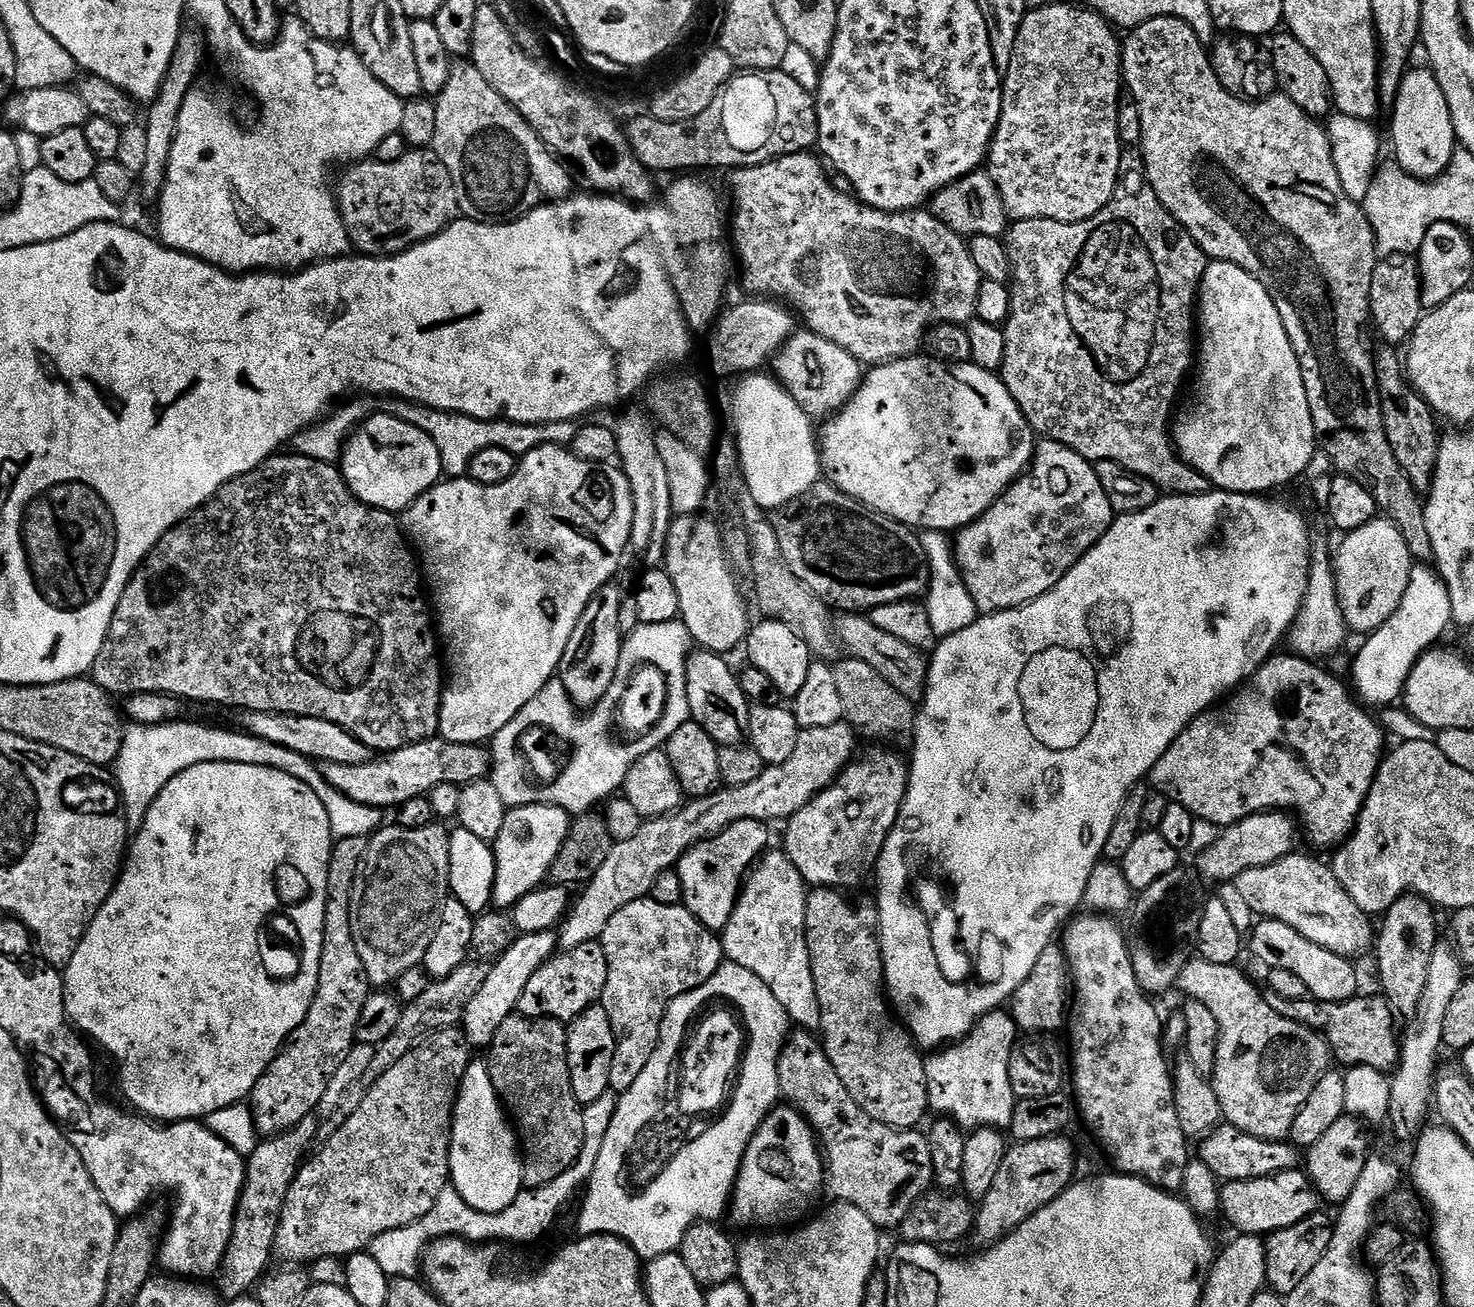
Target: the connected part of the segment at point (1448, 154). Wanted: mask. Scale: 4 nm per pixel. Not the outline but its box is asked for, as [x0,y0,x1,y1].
[1390,66,1458,180]

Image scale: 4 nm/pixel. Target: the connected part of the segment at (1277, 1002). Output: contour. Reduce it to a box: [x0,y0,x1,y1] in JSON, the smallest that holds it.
[1265,990,1401,1074]

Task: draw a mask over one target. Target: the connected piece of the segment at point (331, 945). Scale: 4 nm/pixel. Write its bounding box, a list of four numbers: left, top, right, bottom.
[252,838,370,1137]

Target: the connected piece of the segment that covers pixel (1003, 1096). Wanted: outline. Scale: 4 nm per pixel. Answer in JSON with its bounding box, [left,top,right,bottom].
[924,1010,1017,1130]

